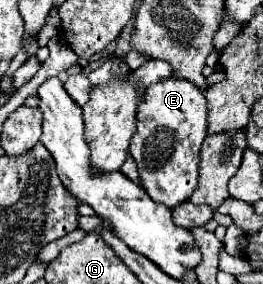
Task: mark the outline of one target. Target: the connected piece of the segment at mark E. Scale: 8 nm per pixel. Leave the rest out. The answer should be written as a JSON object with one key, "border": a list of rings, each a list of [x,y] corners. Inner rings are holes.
{"border":[[[162,78],[150,84],[144,92],[144,102],[138,108],[138,124],[136,134],[130,140],[130,154],[138,164],[138,174],[142,180],[142,188],[150,194],[152,200],[174,208],[186,202],[196,190],[198,182],[198,168],[200,168],[200,146],[208,134],[208,114],[206,114],[206,98],[196,84],[184,78]]]}

